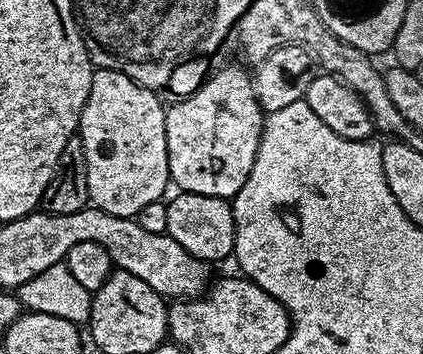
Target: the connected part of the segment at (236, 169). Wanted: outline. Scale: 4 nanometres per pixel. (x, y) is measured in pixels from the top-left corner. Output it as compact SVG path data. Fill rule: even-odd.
M227 66L217 71L200 90L193 91L188 98L168 105L166 111L165 140L171 182L179 185L180 191L189 194L234 199L235 194L241 192L241 184L249 180L249 172L253 168L253 160L263 135L265 115L255 95L252 75L248 71L246 74L239 66Z

